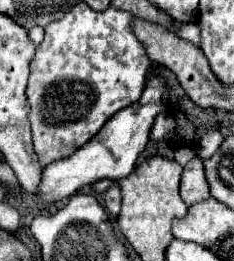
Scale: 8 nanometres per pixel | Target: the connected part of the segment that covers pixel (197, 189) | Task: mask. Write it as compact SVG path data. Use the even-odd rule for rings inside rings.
M191 158L183 166L181 174L181 198L187 202L187 206L193 206L197 202L203 202L209 198L209 186L203 170L201 158Z

